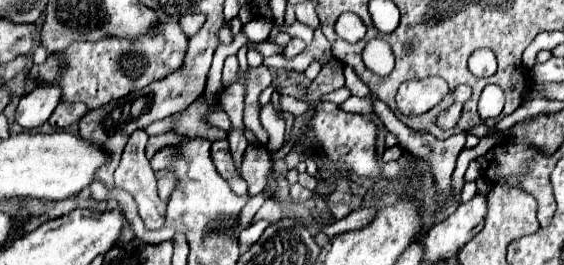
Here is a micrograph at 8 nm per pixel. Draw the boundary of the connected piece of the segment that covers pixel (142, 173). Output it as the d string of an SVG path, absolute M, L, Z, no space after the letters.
M138 128L134 132L134 136L128 138L128 144L122 152L122 160L114 172L114 178L116 178L116 186L130 192L138 204L138 212L140 212L140 218L144 220L146 228L148 230L158 230L164 226L166 222L166 204L158 198L158 190L156 190L156 178L154 178L154 170L146 158L146 142L148 142L148 134L144 128Z

